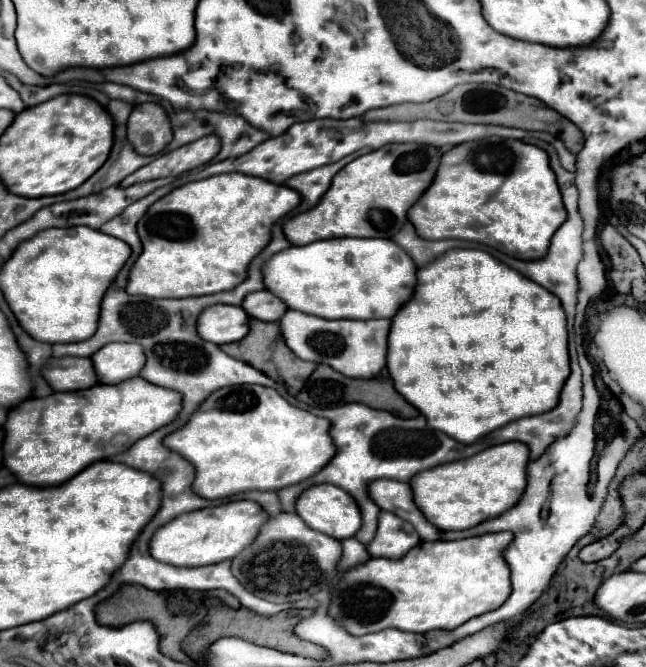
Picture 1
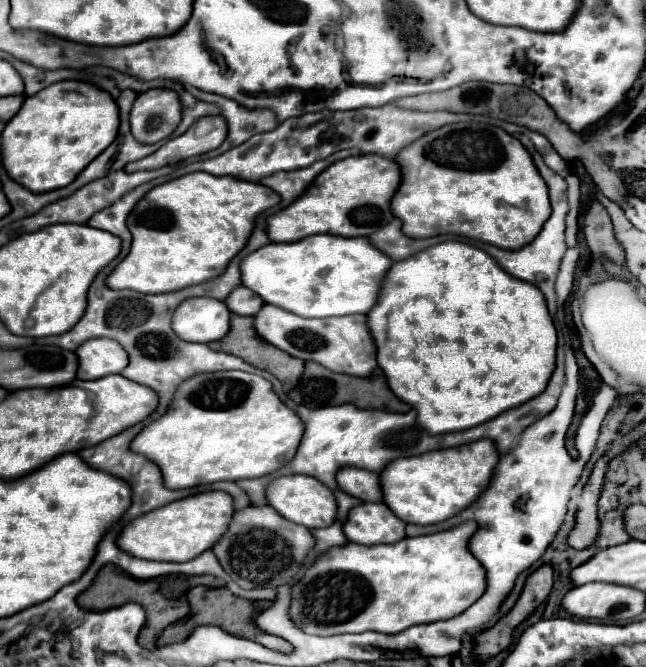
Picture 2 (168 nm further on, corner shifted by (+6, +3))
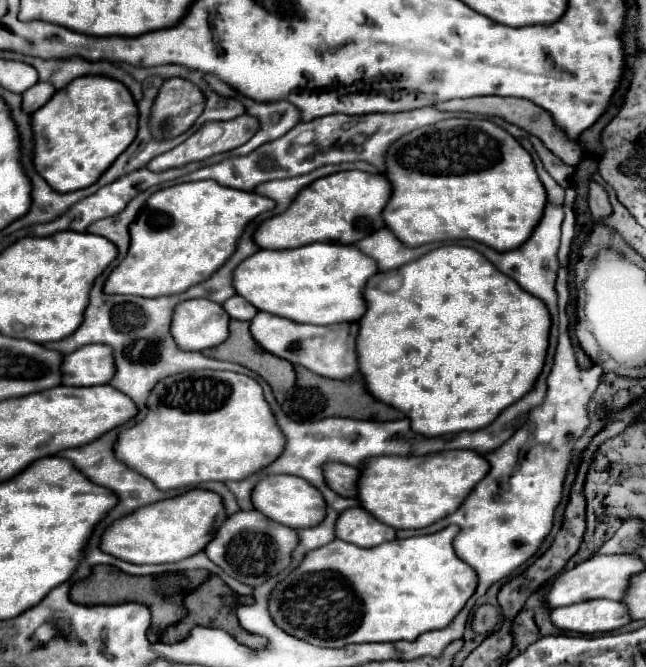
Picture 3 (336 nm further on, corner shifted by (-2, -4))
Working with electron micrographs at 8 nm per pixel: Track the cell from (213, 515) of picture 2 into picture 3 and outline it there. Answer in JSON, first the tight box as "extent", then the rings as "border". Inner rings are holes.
{"extent":[100,488,226,564],"border":[[[194,488],[180,496],[148,504],[146,508],[138,508],[132,514],[118,518],[118,522],[114,520],[104,530],[100,548],[102,552],[132,564],[178,562],[204,550],[224,520],[226,510],[222,498],[214,492]]]}

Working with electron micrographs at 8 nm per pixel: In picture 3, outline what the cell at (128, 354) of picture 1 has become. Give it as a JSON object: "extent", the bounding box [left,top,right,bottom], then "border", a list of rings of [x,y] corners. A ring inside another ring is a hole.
{"extent":[62,344,114,386],"border":[[[90,344],[78,352],[66,354],[62,362],[64,386],[108,384],[114,376],[114,356],[104,344]]]}

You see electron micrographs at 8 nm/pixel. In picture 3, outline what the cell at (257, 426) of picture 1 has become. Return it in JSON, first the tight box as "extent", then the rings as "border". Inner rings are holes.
{"extent":[114,370,284,490],"border":[[[198,370],[168,376],[152,388],[146,408],[148,410],[142,420],[118,434],[114,442],[114,454],[126,466],[152,480],[158,490],[180,490],[208,480],[244,480],[274,462],[284,448],[284,436],[276,424],[274,414],[270,412],[268,402],[264,400],[262,388],[246,374]]]}

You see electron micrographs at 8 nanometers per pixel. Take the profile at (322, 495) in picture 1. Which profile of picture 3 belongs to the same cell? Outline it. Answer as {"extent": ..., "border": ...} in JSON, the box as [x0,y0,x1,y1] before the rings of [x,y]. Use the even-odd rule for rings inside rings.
{"extent":[252,474,326,530],"border":[[[274,474],[274,476],[262,478],[254,486],[252,504],[258,512],[262,512],[264,516],[270,516],[270,520],[276,520],[278,524],[286,524],[294,530],[316,526],[326,516],[326,502],[322,494],[314,486],[310,486],[306,480],[298,476],[290,476],[290,474]]]}

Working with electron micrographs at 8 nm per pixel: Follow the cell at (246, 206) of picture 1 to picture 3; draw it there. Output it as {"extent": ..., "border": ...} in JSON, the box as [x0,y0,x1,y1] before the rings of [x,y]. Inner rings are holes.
{"extent":[104,180,274,298],"border":[[[200,180],[200,182],[186,182],[176,184],[164,190],[154,192],[138,220],[130,224],[130,248],[126,258],[110,272],[108,280],[104,282],[106,294],[134,294],[144,298],[158,298],[158,296],[172,296],[188,290],[194,284],[208,280],[232,254],[236,248],[238,238],[242,236],[246,224],[254,220],[258,214],[268,212],[274,208],[274,200],[260,196],[256,192],[242,192],[234,188],[220,186],[214,180]]]}

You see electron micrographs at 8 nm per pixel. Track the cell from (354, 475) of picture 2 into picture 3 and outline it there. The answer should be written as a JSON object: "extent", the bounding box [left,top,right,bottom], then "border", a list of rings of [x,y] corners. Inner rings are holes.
{"extent":[322,462,360,498],"border":[[[328,462],[322,468],[324,468],[324,480],[330,490],[346,498],[356,498],[356,482],[360,478],[358,468],[338,464],[338,462]]]}

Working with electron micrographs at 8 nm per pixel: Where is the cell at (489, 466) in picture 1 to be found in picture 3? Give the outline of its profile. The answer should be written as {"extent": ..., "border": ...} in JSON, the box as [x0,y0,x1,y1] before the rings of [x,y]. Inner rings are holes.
{"extent":[358,450,490,528],"border":[[[454,450],[438,452],[434,456],[374,456],[362,466],[362,480],[358,480],[360,506],[386,526],[426,528],[442,516],[452,514],[470,490],[488,474],[490,464],[478,452]]]}

